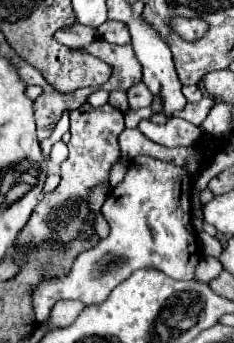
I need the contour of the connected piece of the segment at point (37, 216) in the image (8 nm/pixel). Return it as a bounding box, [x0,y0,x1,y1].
[16,104,124,244]

